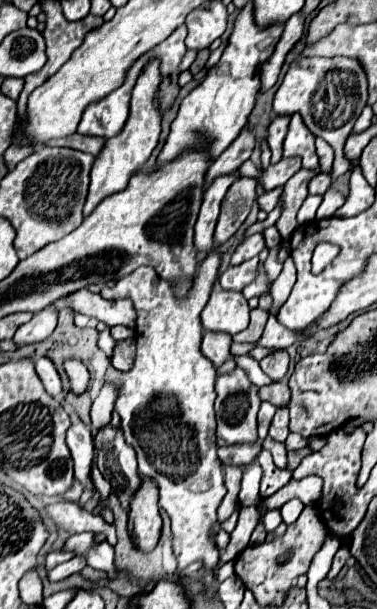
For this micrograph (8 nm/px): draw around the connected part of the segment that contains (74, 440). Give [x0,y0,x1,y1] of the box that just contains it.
[66,414,94,508]

